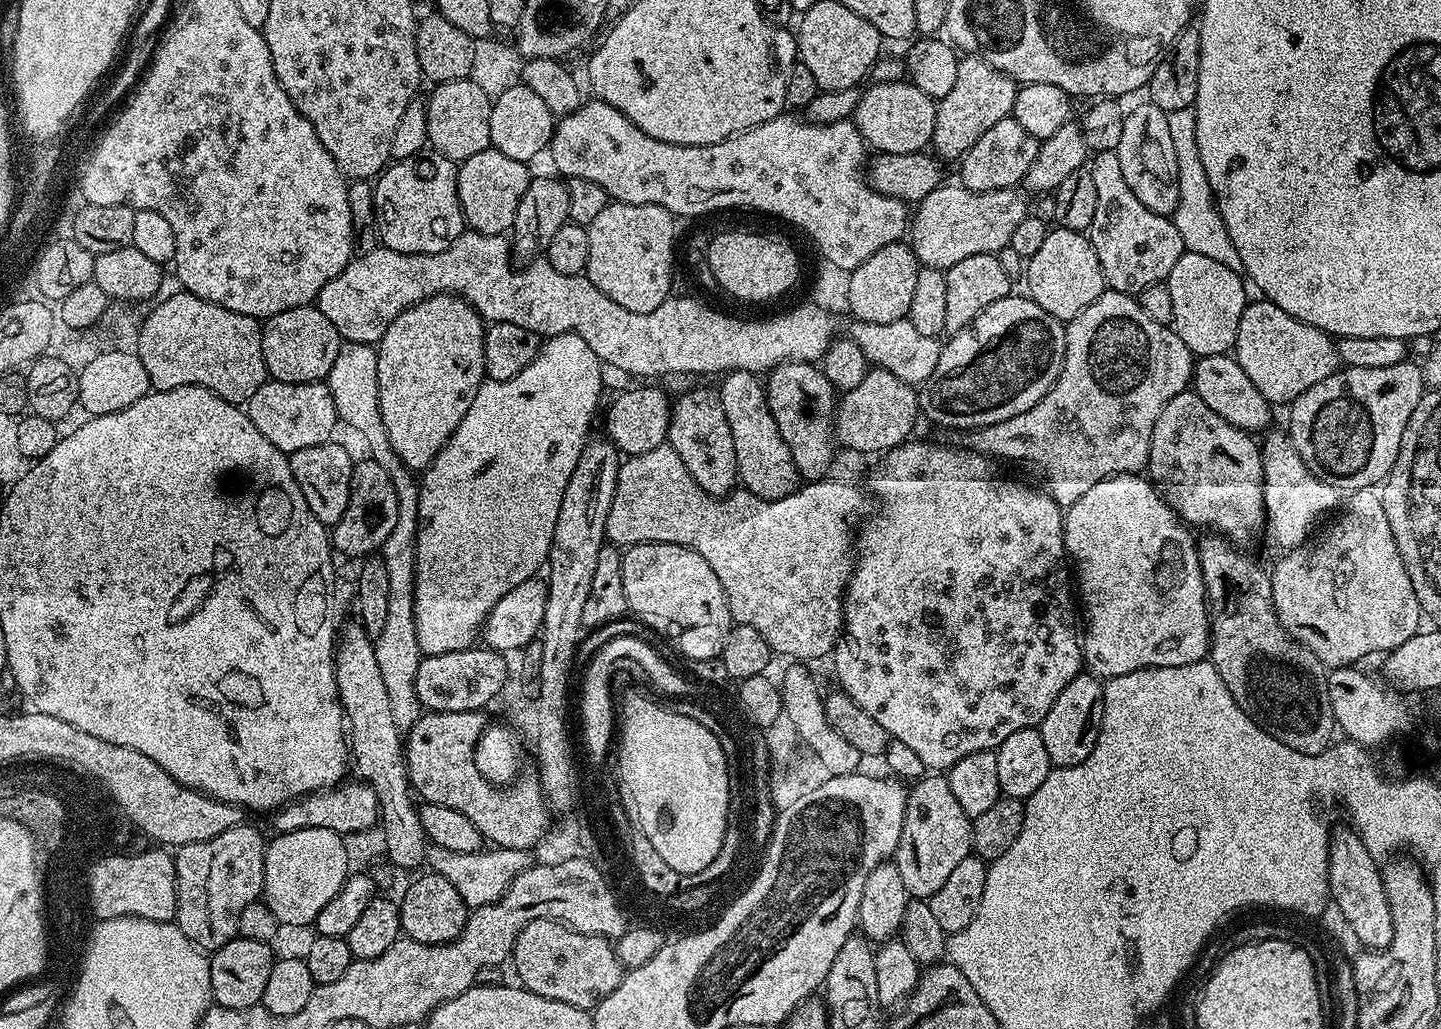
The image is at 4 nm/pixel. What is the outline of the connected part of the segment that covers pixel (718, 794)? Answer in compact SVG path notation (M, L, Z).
M628 688L624 692L624 697L619 697L618 712L624 717L618 720L618 748L620 744L620 766L618 762L618 781L621 802L628 814L631 823L638 829L639 835L650 838L650 842L654 846L654 850L658 850L658 854L673 870L681 877L688 874L698 874L706 866L710 866L714 858L718 856L719 850L722 848L723 838L727 830L728 818L728 772L727 758L723 752L722 746L719 744L718 738L714 736L701 722L696 722L694 718L688 718L685 714L676 713L672 706L663 708L660 704L655 704L648 696L643 696L640 692Z

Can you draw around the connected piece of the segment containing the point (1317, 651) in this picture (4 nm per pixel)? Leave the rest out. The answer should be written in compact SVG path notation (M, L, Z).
M1373 487L1355 489L1349 496L1335 517L1337 520L1320 537L1285 551L1276 569L1270 572L1278 622L1328 670L1357 665L1358 660L1378 651L1387 654L1416 636L1422 626L1420 603L1394 542L1383 497Z

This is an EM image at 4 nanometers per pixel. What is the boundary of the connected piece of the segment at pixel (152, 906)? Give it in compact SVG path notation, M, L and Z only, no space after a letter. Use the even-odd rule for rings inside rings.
M154 847L151 855L136 859L104 860L92 872L93 900L97 921L137 916L163 924L176 918L176 862L171 851Z

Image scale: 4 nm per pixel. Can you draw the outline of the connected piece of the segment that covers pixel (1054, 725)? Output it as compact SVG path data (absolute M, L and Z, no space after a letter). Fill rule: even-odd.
M1081 674L1075 676L1054 698L1054 706L1050 706L1050 714L1038 725L1042 734L1042 742L1046 746L1046 754L1058 768L1073 768L1086 758L1090 758L1090 750L1094 750L1096 739L1104 717L1104 686L1095 675Z

